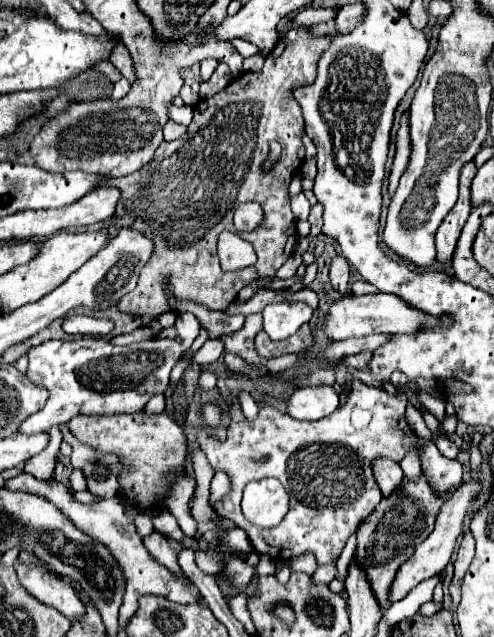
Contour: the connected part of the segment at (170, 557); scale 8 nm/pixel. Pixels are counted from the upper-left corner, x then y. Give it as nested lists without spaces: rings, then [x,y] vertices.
[[[155,531],[155,533],[151,533],[149,537],[143,537],[143,545],[145,545],[145,549],[147,549],[153,557],[157,557],[159,563],[163,563],[173,575],[177,575],[179,579],[187,581],[187,577],[183,575],[181,567],[177,565],[175,553],[183,549],[177,541],[173,541],[173,539],[169,539],[169,537],[165,537],[165,535],[161,535],[161,533]]]

